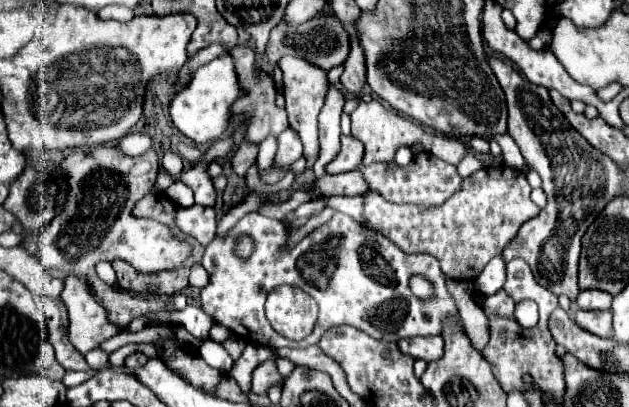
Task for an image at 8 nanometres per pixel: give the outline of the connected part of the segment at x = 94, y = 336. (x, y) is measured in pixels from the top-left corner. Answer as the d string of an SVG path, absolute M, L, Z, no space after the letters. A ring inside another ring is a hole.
M67 274L63 278L61 300L69 312L67 336L81 354L121 332L107 320L105 308L95 300L83 278Z

